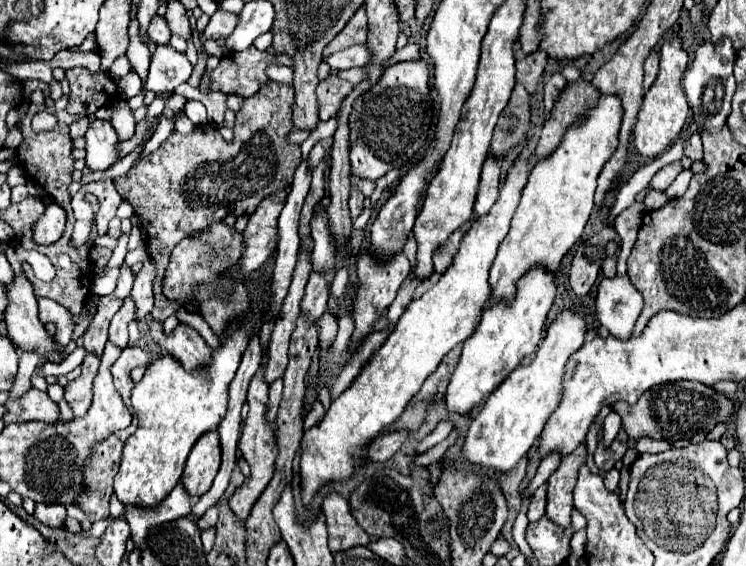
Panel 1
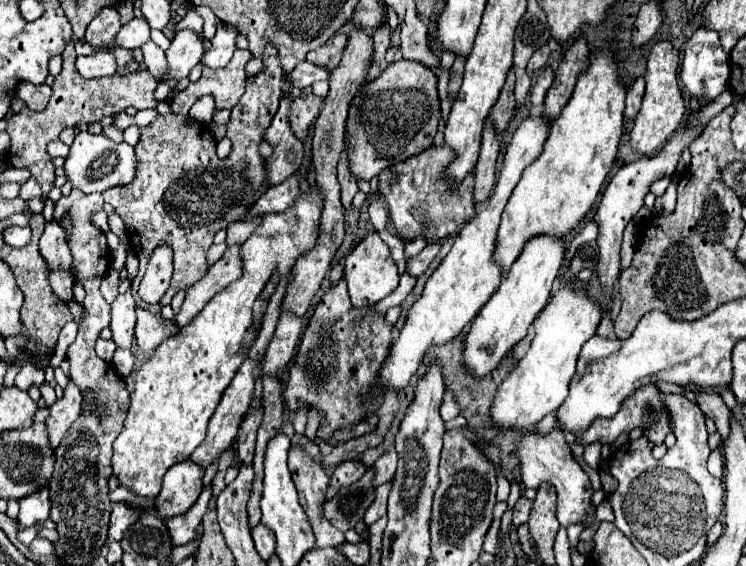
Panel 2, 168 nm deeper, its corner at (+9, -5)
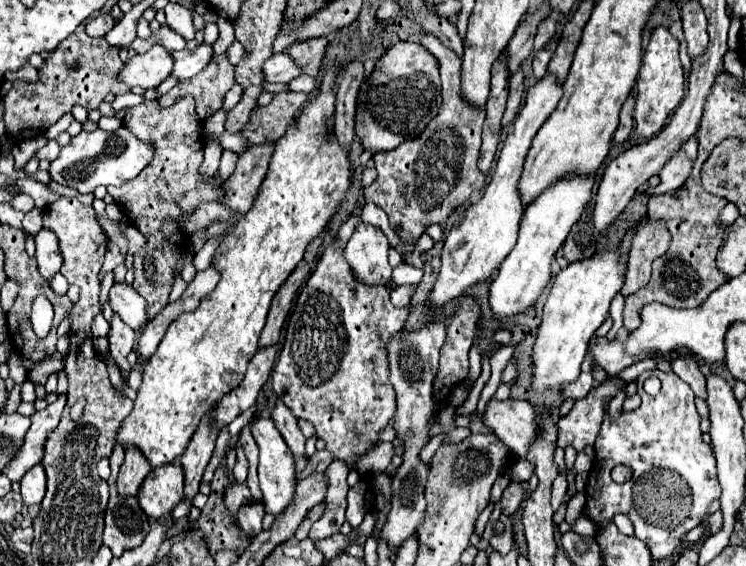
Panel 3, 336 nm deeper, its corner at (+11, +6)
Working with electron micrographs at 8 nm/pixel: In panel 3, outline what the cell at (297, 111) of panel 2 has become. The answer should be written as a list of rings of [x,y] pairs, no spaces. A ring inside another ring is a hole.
[[[280,92],[274,94],[268,106],[256,106],[242,130],[242,136],[248,140],[246,146],[250,148],[258,144],[268,144],[272,140],[276,142],[280,136],[284,136],[286,128],[294,124],[306,100],[308,94],[304,92]]]

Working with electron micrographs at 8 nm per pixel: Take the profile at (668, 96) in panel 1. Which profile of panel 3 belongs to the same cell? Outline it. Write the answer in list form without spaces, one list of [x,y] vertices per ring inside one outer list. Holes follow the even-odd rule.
[[[656,28],[652,32],[650,44],[644,52],[644,64],[640,68],[638,84],[636,84],[636,108],[634,108],[634,122],[636,132],[642,138],[652,138],[660,128],[664,128],[668,116],[678,108],[684,96],[684,70],[678,58],[680,42],[668,32],[668,28]]]

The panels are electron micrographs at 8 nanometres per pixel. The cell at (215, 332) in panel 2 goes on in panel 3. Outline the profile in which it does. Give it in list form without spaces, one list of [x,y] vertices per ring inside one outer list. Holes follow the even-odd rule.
[[[338,64],[326,66],[324,78],[320,80],[318,94],[300,112],[300,116],[286,130],[286,134],[280,140],[276,140],[268,174],[258,190],[252,208],[222,238],[216,254],[212,256],[212,268],[220,272],[220,280],[216,288],[202,298],[196,310],[182,312],[170,324],[156,354],[144,366],[144,380],[138,390],[134,410],[122,422],[122,428],[118,432],[118,442],[124,448],[126,446],[140,448],[154,468],[162,464],[170,464],[172,460],[180,458],[190,438],[194,436],[200,418],[206,412],[210,412],[222,400],[222,396],[226,396],[230,390],[240,386],[246,366],[258,350],[258,338],[264,328],[270,300],[284,284],[284,280],[292,274],[292,270],[298,266],[306,246],[326,228],[328,220],[336,214],[338,206],[346,196],[346,190],[352,182],[350,150],[344,150],[338,144],[336,136],[332,134],[332,128],[328,126],[328,120],[334,116],[338,72],[340,72]]]

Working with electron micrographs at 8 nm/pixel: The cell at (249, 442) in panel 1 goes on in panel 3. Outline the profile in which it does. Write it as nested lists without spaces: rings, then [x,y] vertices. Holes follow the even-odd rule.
[[[232,484],[228,490],[226,490],[226,508],[236,514],[236,510],[244,504],[248,504],[252,500],[252,494],[248,490],[246,484]]]

